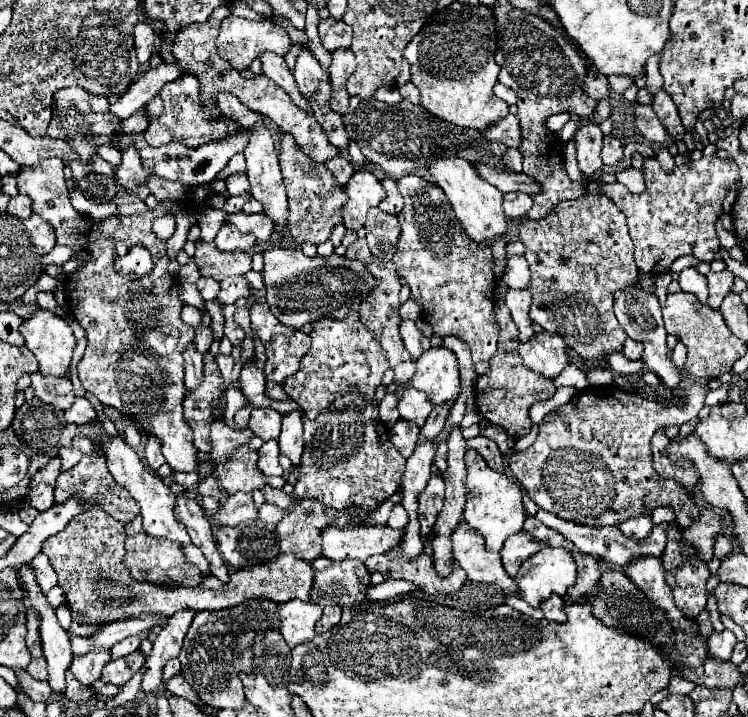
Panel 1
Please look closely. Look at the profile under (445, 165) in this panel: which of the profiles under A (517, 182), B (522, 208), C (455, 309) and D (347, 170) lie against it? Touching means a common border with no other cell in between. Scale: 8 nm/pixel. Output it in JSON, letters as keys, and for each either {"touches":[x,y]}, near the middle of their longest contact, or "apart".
{"A":{"touches":[487,180]},"B":{"touches":[503,209]},"C":{"touches":[454,217]},"D":"apart"}

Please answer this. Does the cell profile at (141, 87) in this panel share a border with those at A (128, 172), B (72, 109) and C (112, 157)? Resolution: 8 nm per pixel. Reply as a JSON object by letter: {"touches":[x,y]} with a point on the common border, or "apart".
{"A":"apart","B":{"touches":[113,114]},"C":"apart"}

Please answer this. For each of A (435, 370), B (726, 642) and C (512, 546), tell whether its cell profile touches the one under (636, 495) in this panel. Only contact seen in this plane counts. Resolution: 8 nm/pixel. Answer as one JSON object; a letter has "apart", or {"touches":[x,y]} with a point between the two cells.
{"A":"apart","B":"apart","C":"apart"}

